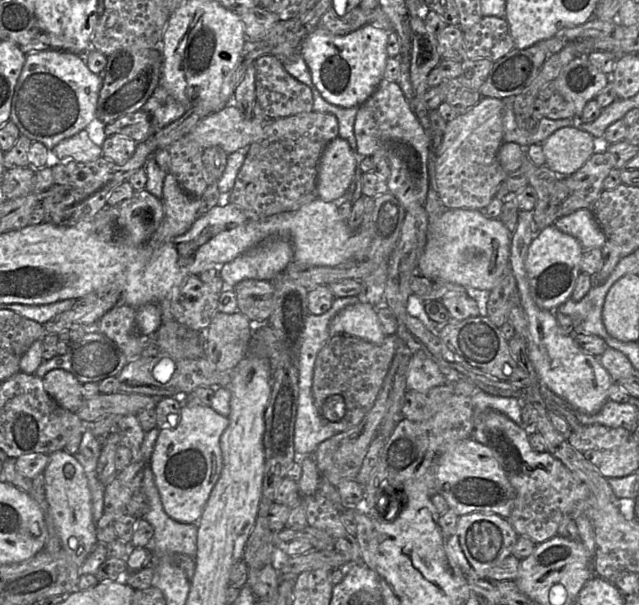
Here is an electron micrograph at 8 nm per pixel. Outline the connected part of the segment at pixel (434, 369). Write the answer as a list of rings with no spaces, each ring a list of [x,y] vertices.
[[[423,352],[410,355],[407,372],[407,389],[410,391],[427,392],[444,384],[446,377],[438,364]]]

